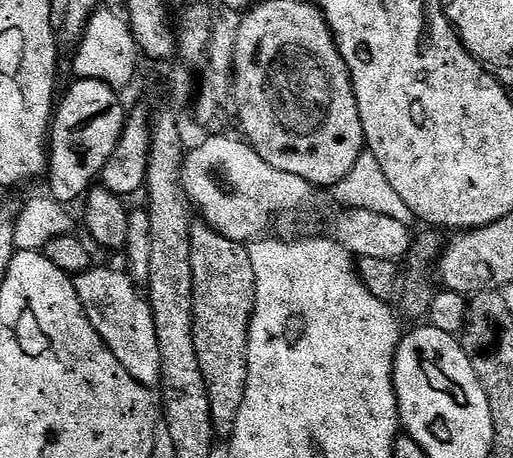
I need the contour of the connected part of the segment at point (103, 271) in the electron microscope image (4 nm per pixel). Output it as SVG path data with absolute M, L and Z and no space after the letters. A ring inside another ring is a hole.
M96 265L75 276L78 301L82 301L82 309L90 325L94 325L98 337L102 337L110 353L118 357L122 369L126 369L126 373L130 373L134 381L152 389L160 382L160 350L158 333L154 329L152 304L147 294L140 292L139 295L136 292L137 284L132 276L123 270L120 271Z

